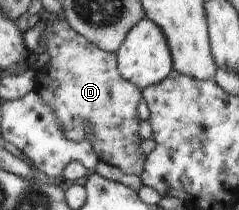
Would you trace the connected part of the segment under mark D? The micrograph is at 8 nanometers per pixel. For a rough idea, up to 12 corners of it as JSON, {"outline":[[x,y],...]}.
{"outline":[[46,16],[34,90],[65,138],[140,176],[143,91]]}

